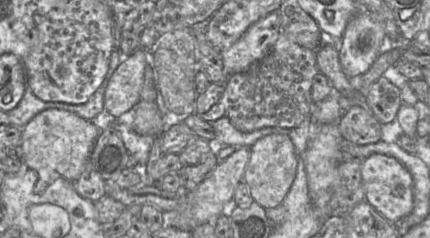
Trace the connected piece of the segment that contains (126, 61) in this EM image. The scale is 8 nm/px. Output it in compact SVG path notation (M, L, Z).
M138 48L123 58L113 73L104 93L106 117L117 120L133 110L140 101L144 70L150 62L150 52Z

